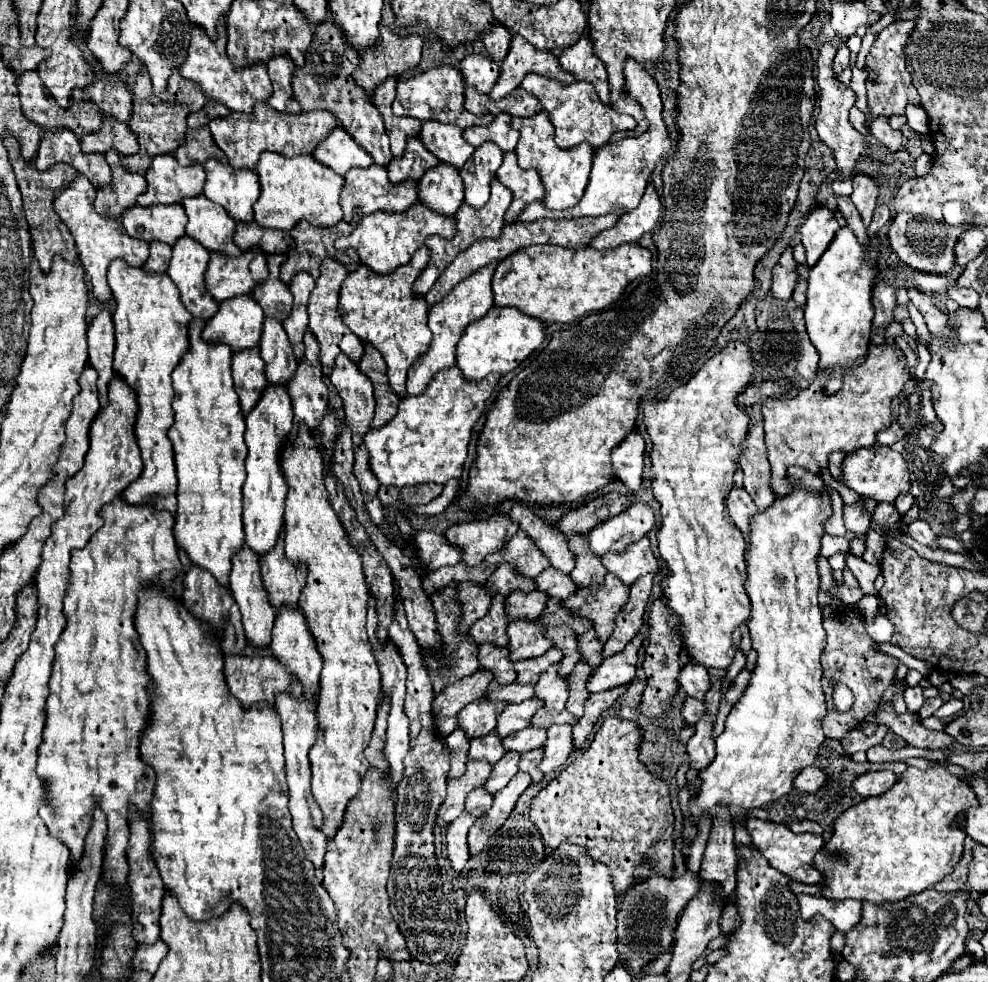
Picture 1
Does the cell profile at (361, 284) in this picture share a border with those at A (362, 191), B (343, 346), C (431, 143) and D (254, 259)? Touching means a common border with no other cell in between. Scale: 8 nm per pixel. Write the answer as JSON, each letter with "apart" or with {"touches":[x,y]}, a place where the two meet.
{"A":"apart","B":{"touches":[340,314]},"C":"apart","D":"apart"}

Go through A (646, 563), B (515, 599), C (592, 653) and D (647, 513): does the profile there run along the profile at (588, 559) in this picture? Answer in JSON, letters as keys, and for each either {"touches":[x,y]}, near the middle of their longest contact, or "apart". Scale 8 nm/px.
{"A":{"touches":[603,565]},"B":"apart","C":"apart","D":{"touches":[590,547]}}

